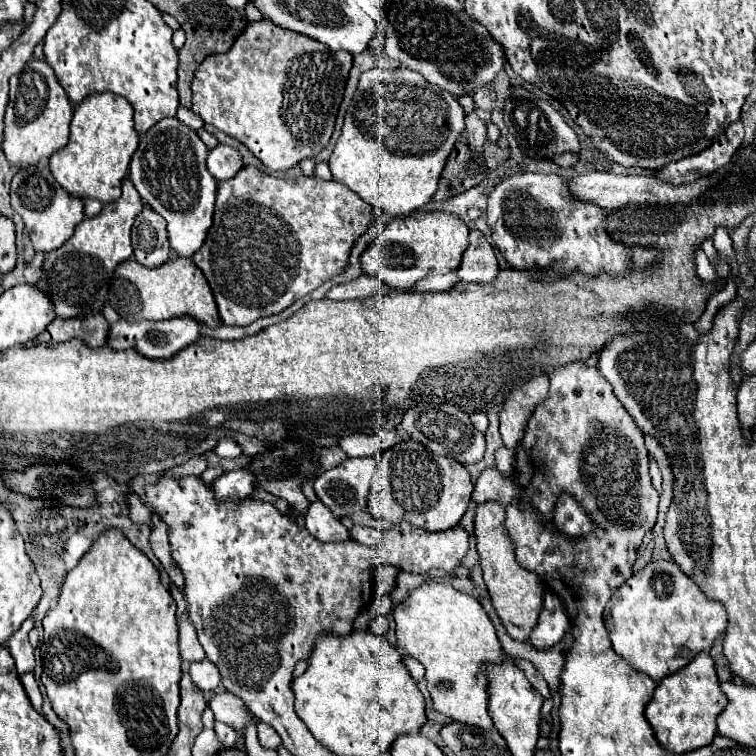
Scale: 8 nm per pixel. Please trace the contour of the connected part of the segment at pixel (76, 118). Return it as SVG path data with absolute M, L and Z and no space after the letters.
M109 91L95 93L75 105L69 145L49 157L49 167L67 193L95 197L105 203L119 197L121 181L129 171L129 161L137 145L139 135L133 127L133 107L129 101Z

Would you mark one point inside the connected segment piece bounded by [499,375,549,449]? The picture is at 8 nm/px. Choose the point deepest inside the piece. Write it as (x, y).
(515, 411)

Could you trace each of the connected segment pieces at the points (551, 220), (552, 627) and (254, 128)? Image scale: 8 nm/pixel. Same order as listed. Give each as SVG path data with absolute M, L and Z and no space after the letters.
M517 173L513 177L505 177L489 195L487 207L487 225L493 233L493 241L501 255L507 259L511 267L517 269L535 269L545 267L553 269L555 275L563 275L569 269L581 269L583 273L597 275L601 271L607 273L623 273L629 263L637 267L647 267L657 259L657 249L651 247L625 247L623 243L611 241L605 233L605 217L607 209L601 209L593 203L583 203L573 197L567 189L567 181L561 175L543 175L543 173Z
M549 589L545 591L543 597L543 609L539 613L539 621L535 625L535 629L529 635L529 645L535 649L551 649L553 645L557 645L569 625L569 617L565 613L565 607L561 603L559 597L555 597Z
M265 19L255 21L245 27L227 53L209 55L199 65L191 85L191 109L205 123L239 139L269 169L285 171L297 165L303 157L315 157L331 139L351 63L353 55L347 51L331 51L315 39L281 29Z

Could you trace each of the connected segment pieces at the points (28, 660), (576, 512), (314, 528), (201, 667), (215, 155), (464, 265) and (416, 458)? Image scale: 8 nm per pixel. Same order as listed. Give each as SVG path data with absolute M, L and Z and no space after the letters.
M27 619L21 629L17 633L13 633L13 637L9 639L9 651L15 659L15 665L17 665L17 673L19 675L25 675L25 673L31 673L35 669L35 657L33 657L33 647L27 639L27 633L31 631L33 627L33 621Z
M561 495L555 509L553 521L557 529L565 535L585 535L593 531L591 517L581 509L581 505L571 495Z
M313 501L305 515L305 525L313 537L319 541L347 541L349 531L341 525L337 517L331 515L331 511L321 505L321 501Z
M209 659L199 661L199 663L191 663L189 665L189 675L191 675L191 681L205 693L217 689L219 681L221 681L217 667Z
M217 145L209 151L207 157L207 169L217 181L225 181L237 175L237 171L243 167L241 153L229 145Z
M477 229L469 231L469 245L463 253L461 265L457 267L457 275L461 281L473 283L491 283L497 277L499 263L495 259L495 251L485 235Z
M405 439L385 451L377 461L377 471L371 481L367 509L379 521L407 521L427 531L445 531L455 527L471 499L473 483L469 471L453 457L433 455L425 445Z

